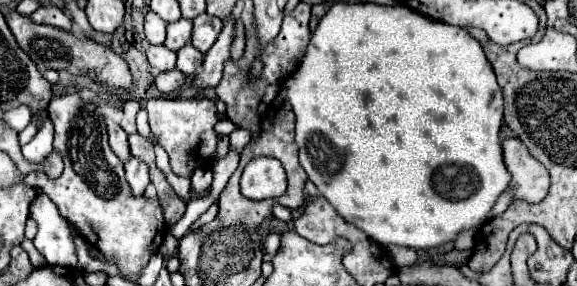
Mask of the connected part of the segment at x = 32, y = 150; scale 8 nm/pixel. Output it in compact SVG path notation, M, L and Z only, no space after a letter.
M48 119L48 121L40 127L40 131L36 133L36 137L22 147L22 155L24 155L28 161L44 163L46 157L52 153L52 135L54 135L54 127L52 127L52 121Z

